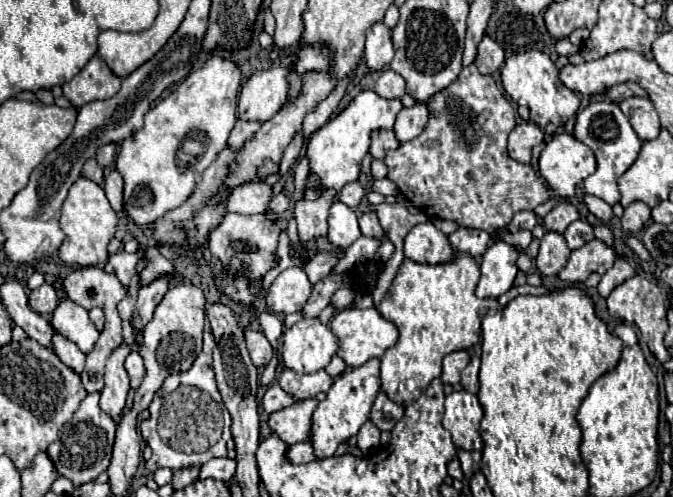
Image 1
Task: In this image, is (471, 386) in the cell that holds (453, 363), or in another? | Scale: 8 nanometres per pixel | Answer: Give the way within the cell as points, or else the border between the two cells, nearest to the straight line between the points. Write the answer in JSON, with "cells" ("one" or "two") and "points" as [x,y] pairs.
{"cells":"two","points":[[459,382],[461,380],[461,373],[464,371],[464,368],[466,368],[466,366],[470,363],[471,357],[473,355]]}

